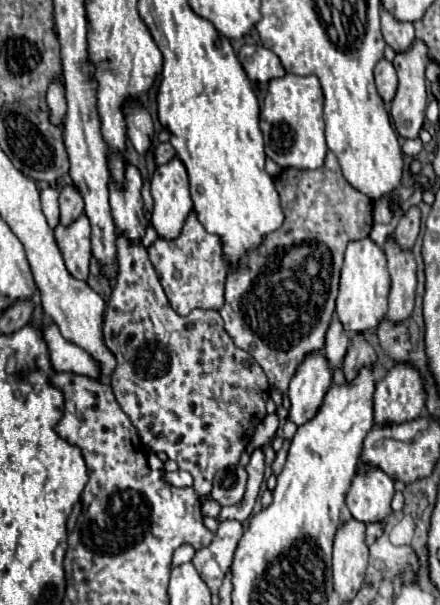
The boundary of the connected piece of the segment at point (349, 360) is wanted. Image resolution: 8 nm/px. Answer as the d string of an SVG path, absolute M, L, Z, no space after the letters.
M352 336L348 352L344 356L344 364L342 364L342 372L344 372L346 380L352 382L358 376L360 368L364 368L364 366L368 366L368 368L376 366L376 352L366 342L364 336Z

